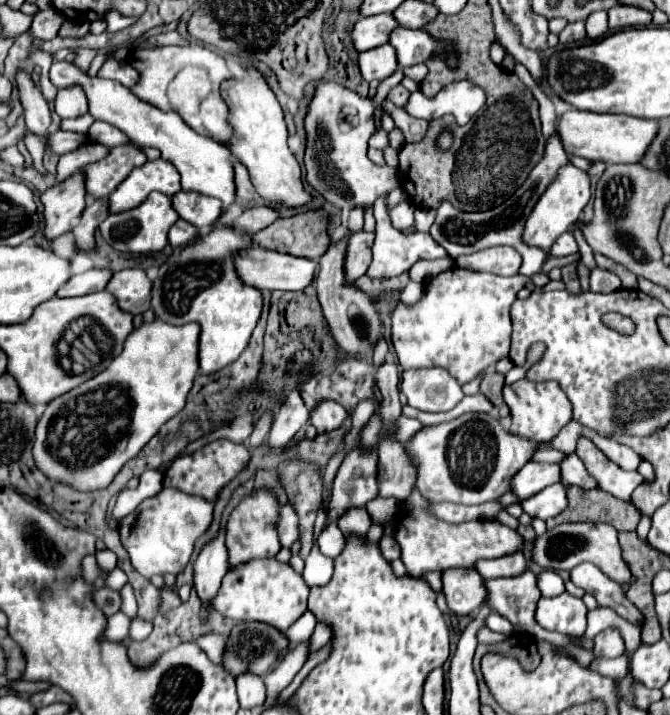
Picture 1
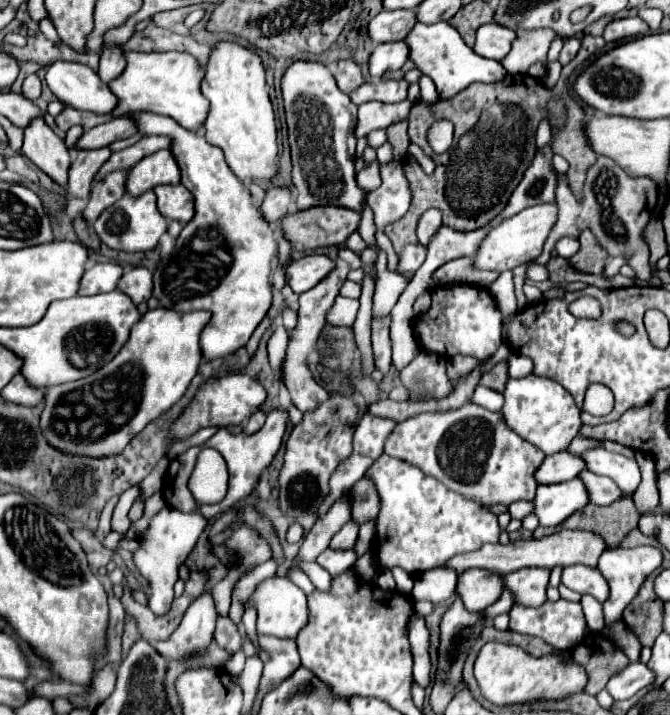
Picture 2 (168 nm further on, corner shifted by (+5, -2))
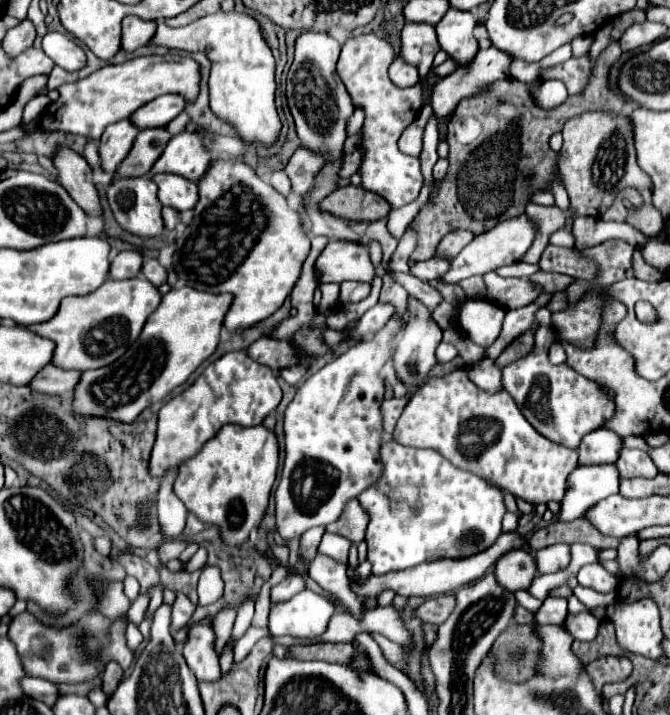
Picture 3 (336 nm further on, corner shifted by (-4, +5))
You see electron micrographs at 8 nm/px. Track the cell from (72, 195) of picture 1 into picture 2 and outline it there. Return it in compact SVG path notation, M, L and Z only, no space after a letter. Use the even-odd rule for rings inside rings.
M108 148L98 150L80 150L76 160L70 166L68 172L68 184L66 184L66 198L88 198L90 186L94 180L94 174L98 168L110 158Z

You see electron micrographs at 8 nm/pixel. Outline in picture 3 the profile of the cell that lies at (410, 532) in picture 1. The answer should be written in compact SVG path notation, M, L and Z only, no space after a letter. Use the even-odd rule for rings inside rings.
M382 435L380 449L385 471L381 479L363 491L357 499L369 515L369 525L365 533L367 543L367 561L371 563L373 575L385 575L389 571L411 569L415 565L437 561L443 557L469 557L487 549L495 543L495 537L501 533L501 519L505 515L503 493L495 487L489 487L481 477L457 469L437 451L403 447L395 443L391 435Z

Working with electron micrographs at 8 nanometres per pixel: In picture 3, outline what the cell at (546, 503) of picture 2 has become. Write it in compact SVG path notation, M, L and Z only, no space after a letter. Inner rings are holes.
M583 465L575 469L567 481L559 521L575 521L601 499L619 493L619 479L615 465Z

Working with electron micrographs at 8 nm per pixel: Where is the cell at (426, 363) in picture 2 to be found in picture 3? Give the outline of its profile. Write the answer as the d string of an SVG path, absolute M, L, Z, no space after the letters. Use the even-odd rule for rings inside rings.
M441 343L441 345L437 347L437 359L439 359L439 363L447 363L447 361L451 361L451 359L455 359L455 357L457 357L457 349L455 349L453 345Z

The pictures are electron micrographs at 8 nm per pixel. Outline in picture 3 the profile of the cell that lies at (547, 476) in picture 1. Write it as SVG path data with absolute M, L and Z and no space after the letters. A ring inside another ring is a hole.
M595 429L583 437L577 453L579 465L601 465L615 463L619 459L619 449L623 449L623 437L615 435L611 429Z

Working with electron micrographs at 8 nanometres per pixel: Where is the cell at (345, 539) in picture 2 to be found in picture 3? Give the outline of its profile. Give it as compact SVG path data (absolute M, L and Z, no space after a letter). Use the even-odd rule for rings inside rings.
M325 533L323 535L323 541L319 545L319 553L331 557L333 561L339 561L339 563L347 563L347 553L349 553L349 547L353 543L347 541L345 537L337 537L337 535L331 535L331 533Z

